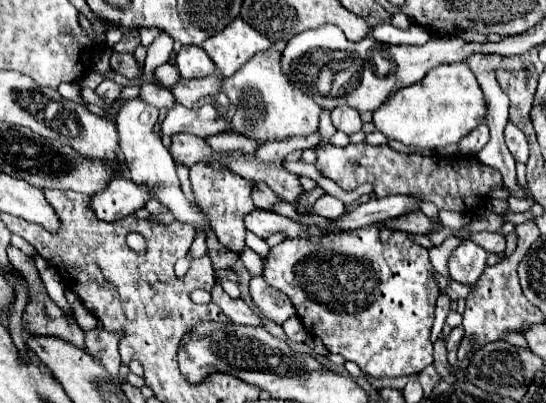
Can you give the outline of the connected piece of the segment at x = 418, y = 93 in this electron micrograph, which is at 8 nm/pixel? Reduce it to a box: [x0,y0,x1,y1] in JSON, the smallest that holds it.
[373,64,485,152]

